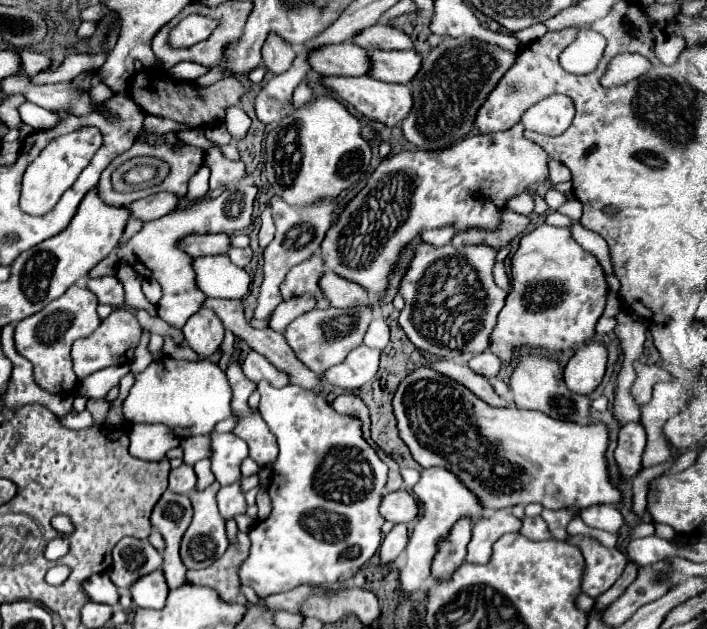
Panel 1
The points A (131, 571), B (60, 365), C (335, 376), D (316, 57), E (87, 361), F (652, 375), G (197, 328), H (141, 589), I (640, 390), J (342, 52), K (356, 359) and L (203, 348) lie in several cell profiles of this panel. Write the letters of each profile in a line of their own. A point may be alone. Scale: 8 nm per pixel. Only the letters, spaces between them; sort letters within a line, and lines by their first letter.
A
B
C K
D J
E
F I
G L
H

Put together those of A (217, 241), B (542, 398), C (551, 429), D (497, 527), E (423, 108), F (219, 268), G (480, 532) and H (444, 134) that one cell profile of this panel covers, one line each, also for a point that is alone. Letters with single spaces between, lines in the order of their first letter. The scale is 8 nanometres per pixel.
A
B
C
D G
E H
F

